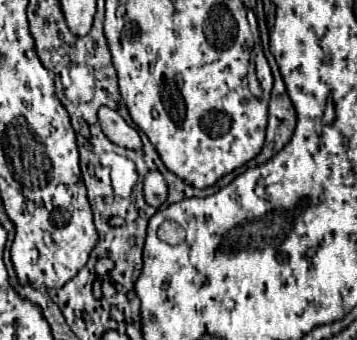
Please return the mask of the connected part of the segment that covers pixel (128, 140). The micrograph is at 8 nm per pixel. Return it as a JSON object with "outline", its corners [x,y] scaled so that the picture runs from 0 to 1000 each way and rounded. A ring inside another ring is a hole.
{"outline":[[[286,312],[275,324],[275,353],[280,353],[280,371],[286,371],[286,388],[331,429],[347,429],[347,435],[375,435],[375,441],[392,441],[398,418],[392,418],[392,400],[387,388],[359,371],[347,359],[347,347],[314,324],[314,318],[297,318]]]}

